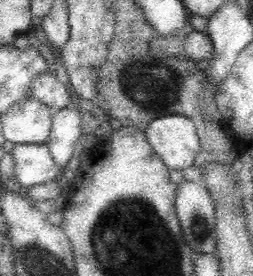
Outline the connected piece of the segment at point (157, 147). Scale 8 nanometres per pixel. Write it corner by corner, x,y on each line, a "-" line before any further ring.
171,114
152,119
145,134
152,150
170,169
183,171
192,166
200,152
195,120
184,115

